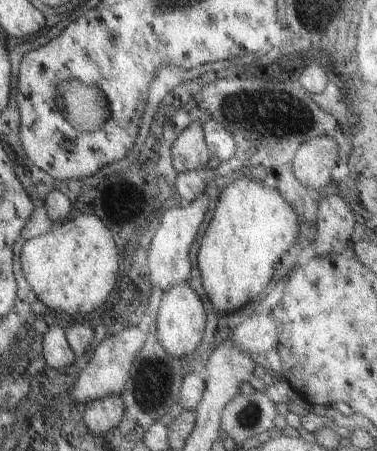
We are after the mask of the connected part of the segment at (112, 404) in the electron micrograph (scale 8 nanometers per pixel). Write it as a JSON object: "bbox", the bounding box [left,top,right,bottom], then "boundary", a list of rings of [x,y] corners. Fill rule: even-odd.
{"bbox":[82,395,123,435],"boundary":[[[120,395],[99,397],[97,401],[89,401],[83,406],[82,422],[89,433],[103,435],[119,425],[123,410]]]}

